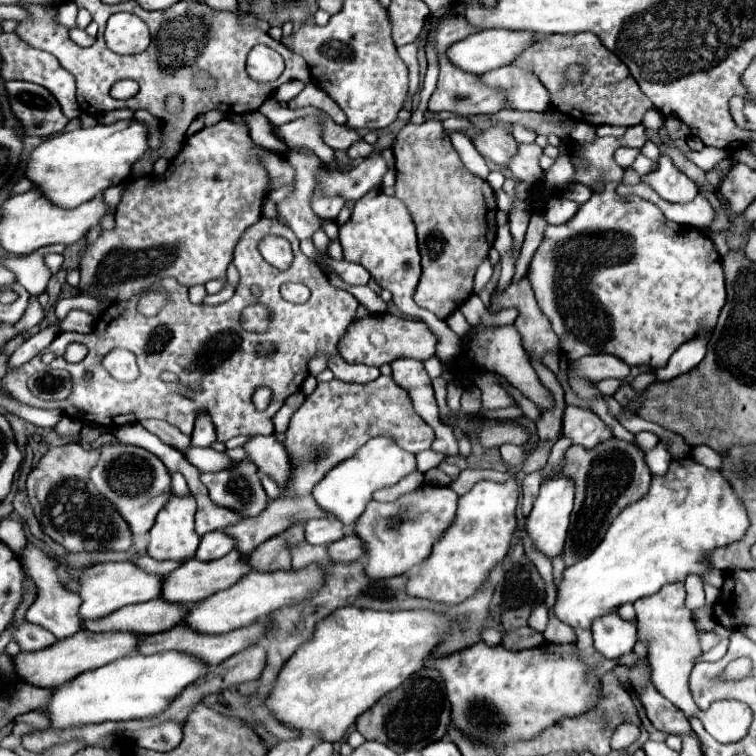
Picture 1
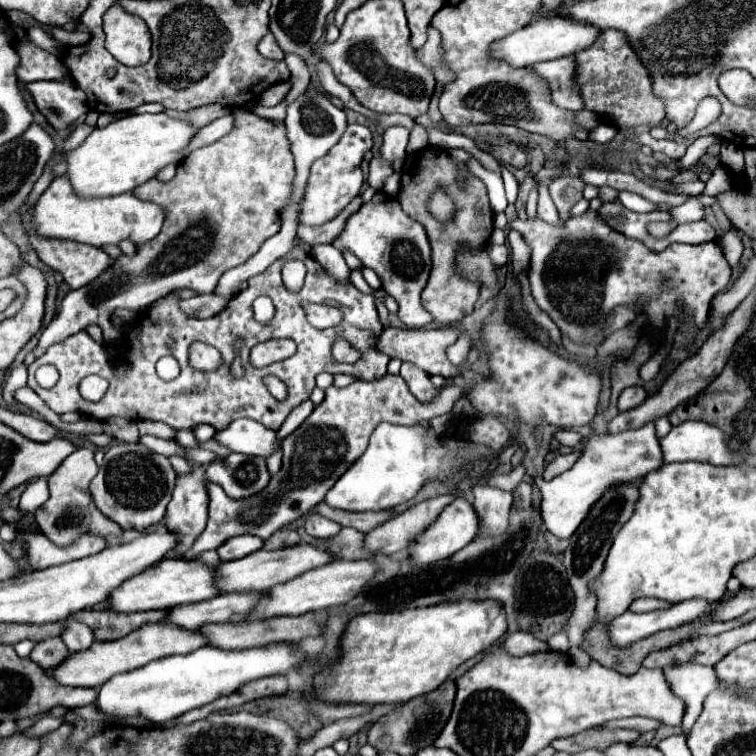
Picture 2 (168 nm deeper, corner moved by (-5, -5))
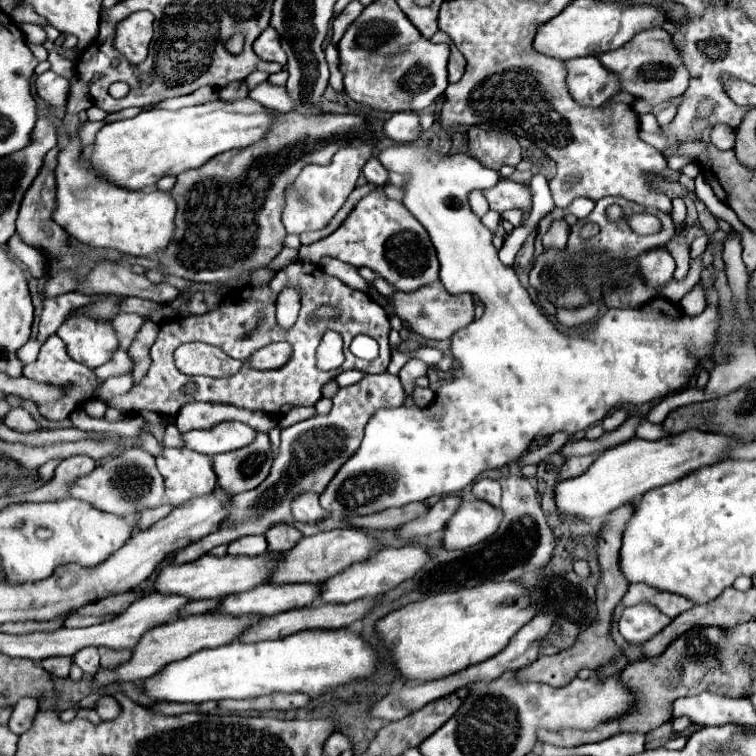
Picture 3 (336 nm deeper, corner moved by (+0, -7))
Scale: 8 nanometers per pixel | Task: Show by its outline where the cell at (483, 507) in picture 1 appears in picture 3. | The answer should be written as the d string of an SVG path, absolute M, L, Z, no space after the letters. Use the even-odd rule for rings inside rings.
M483 478L483 480L477 480L473 484L473 494L477 498L485 498L485 502L493 504L493 506L499 506L501 504L501 486L497 480L489 480L489 478Z

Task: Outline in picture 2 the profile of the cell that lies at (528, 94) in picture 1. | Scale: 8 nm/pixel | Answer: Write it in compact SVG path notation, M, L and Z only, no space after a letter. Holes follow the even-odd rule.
M558 58L548 62L538 62L528 66L540 80L550 88L550 102L566 110L582 110L582 100L578 98L572 78L574 78L574 58Z

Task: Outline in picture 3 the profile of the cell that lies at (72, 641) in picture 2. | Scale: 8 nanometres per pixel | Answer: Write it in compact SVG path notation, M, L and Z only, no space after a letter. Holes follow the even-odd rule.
M83 648L81 652L77 652L77 656L73 656L73 660L79 664L79 668L87 676L95 676L99 672L99 652L97 652L97 648Z

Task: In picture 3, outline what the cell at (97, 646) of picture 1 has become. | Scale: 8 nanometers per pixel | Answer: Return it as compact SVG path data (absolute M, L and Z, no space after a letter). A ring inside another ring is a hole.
M209 612L209 614L179 618L179 620L173 620L169 624L157 626L157 628L149 630L139 640L139 644L133 648L133 658L129 662L125 662L117 670L103 670L101 668L101 672L95 676L95 682L97 684L109 684L109 682L145 680L145 678L161 672L167 664L183 660L183 658L187 658L187 656L191 656L203 648L217 648L217 646L225 646L225 644L239 640L241 632L245 632L251 624L257 624L261 618L263 616L229 616L229 614L221 614L221 612Z

